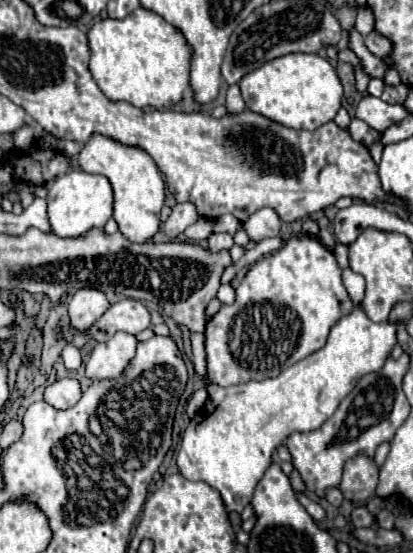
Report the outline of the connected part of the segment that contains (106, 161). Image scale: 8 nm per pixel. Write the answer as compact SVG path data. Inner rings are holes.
M94 135L78 155L80 167L90 175L104 175L114 189L114 219L130 243L146 243L160 231L160 209L164 207L164 181L152 157L102 135Z

